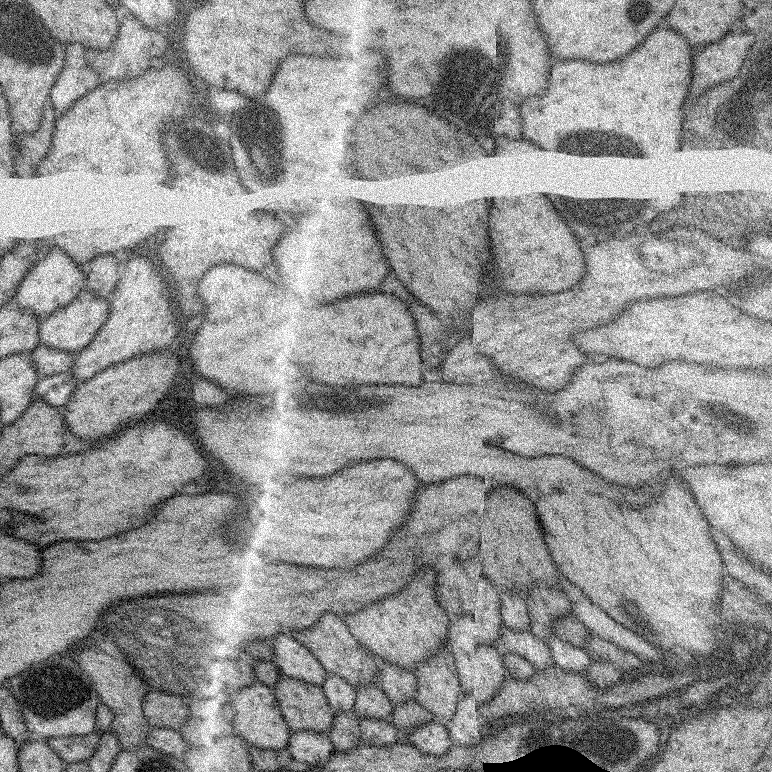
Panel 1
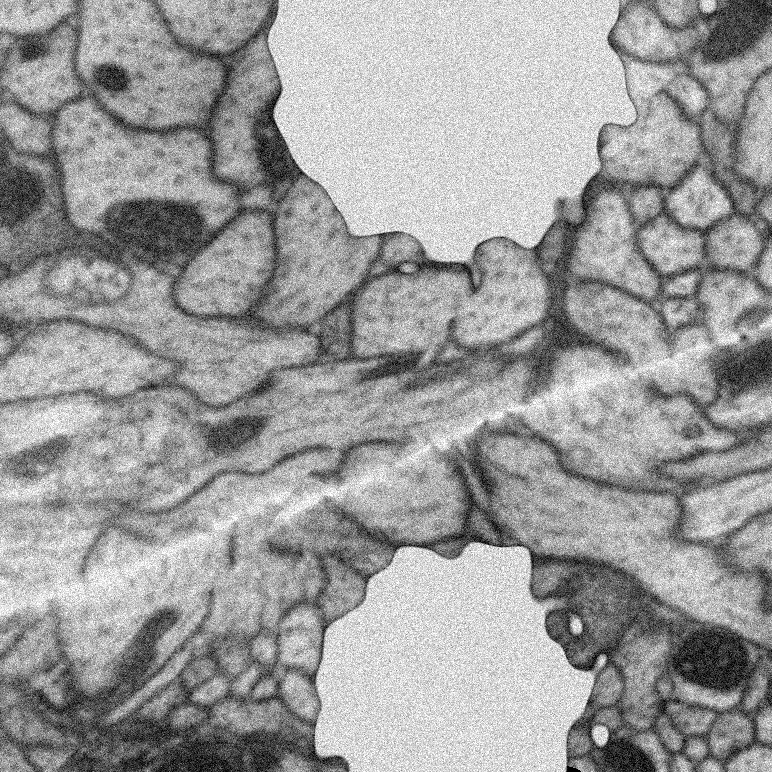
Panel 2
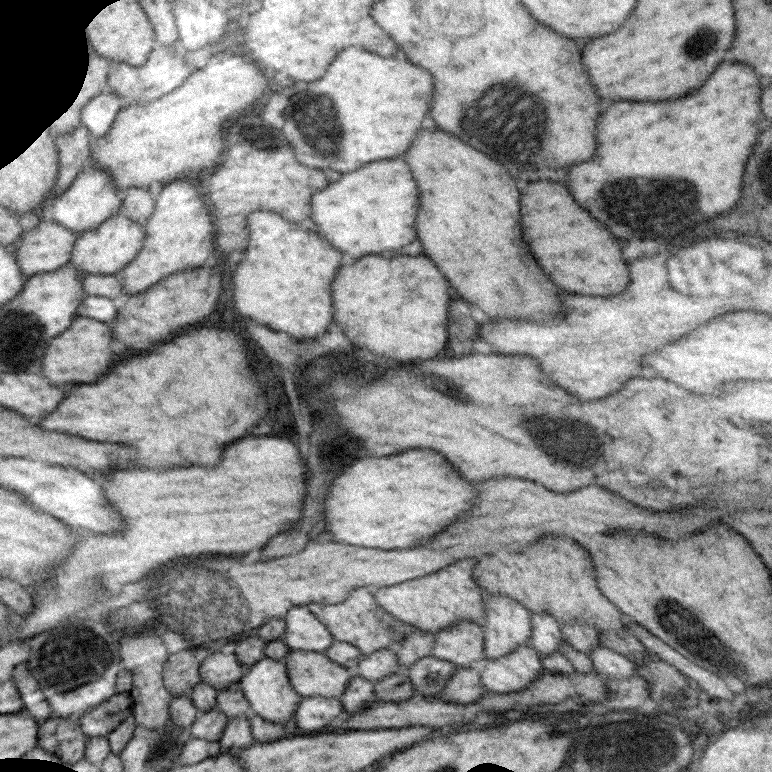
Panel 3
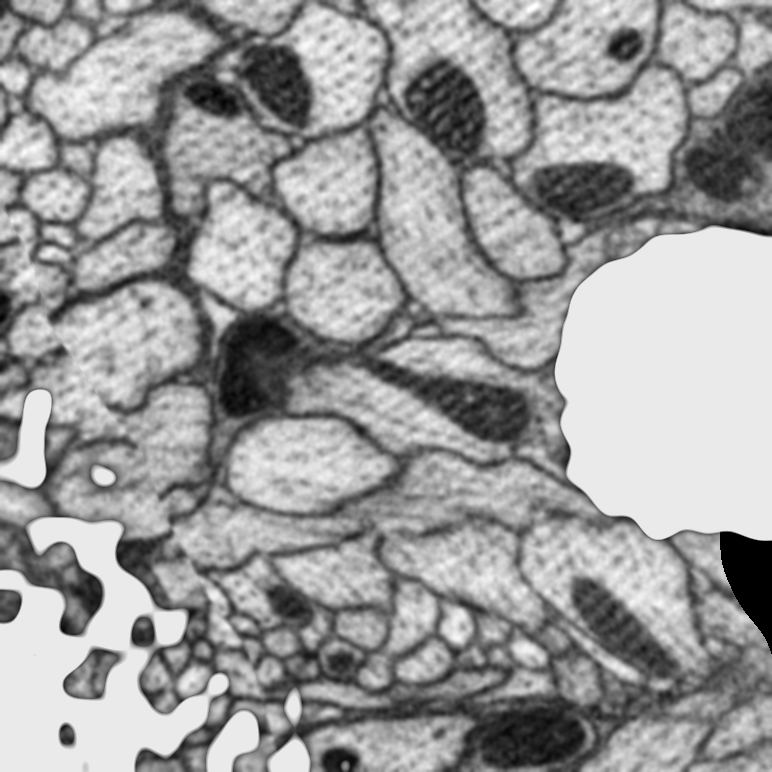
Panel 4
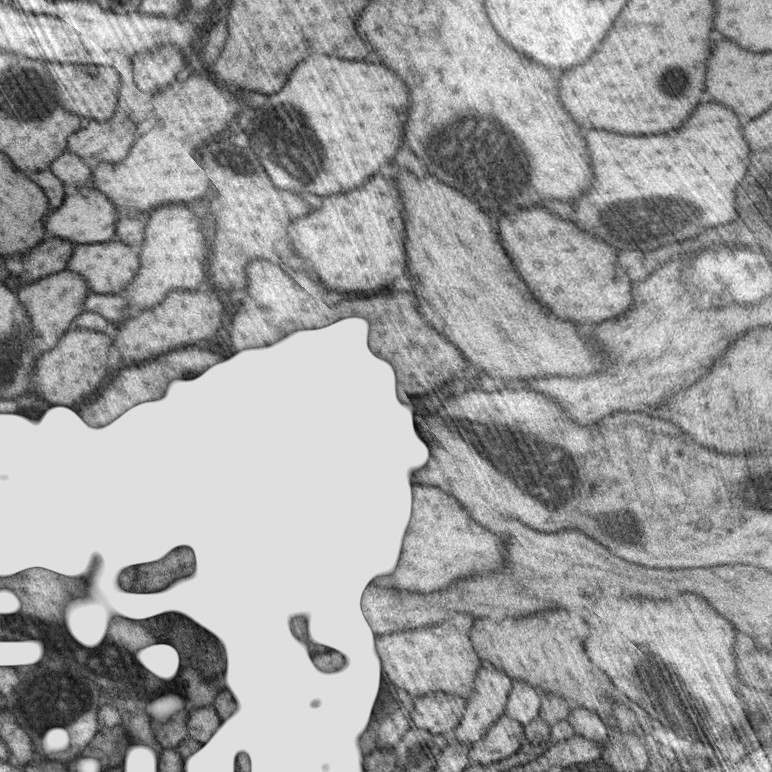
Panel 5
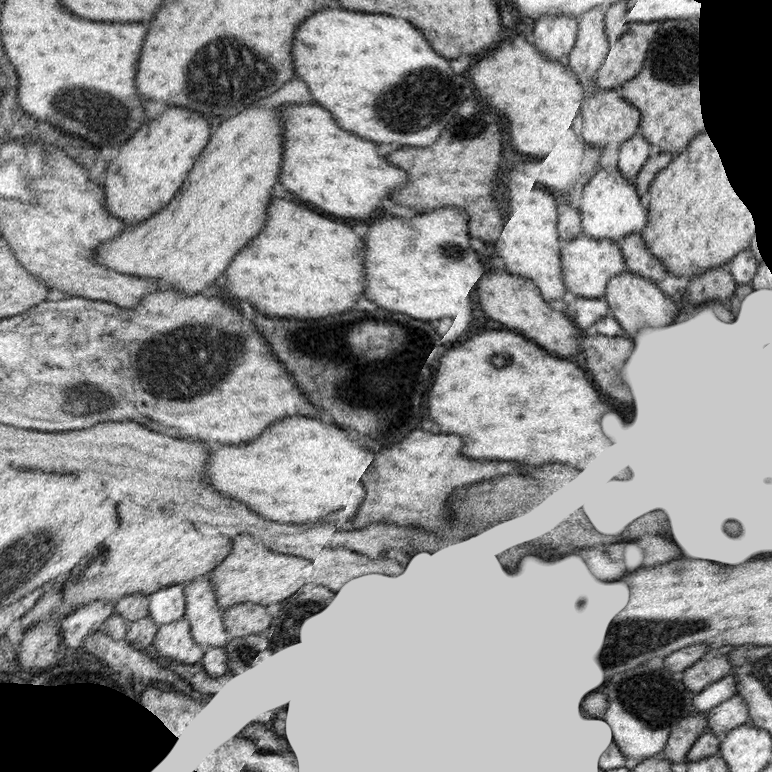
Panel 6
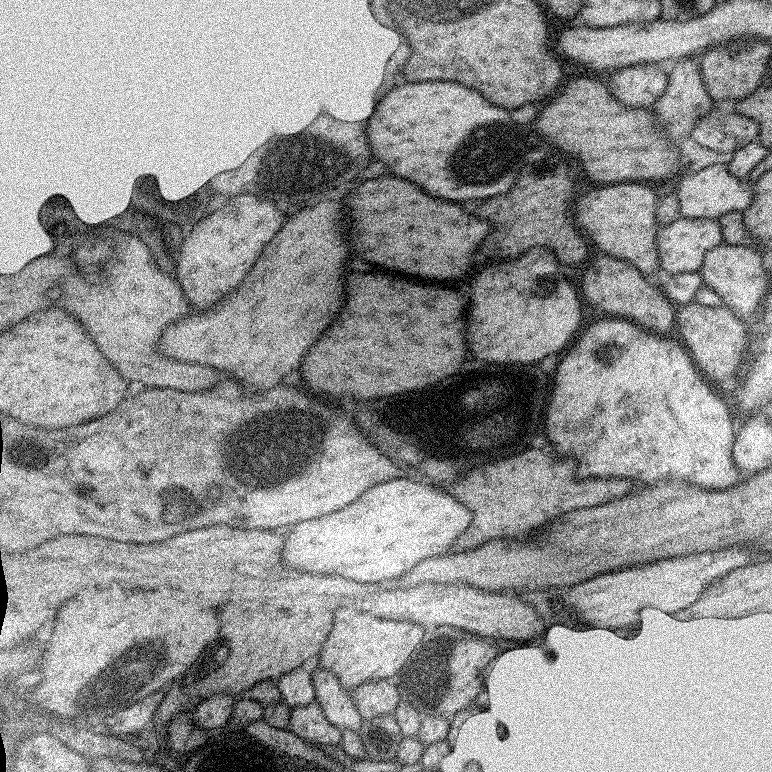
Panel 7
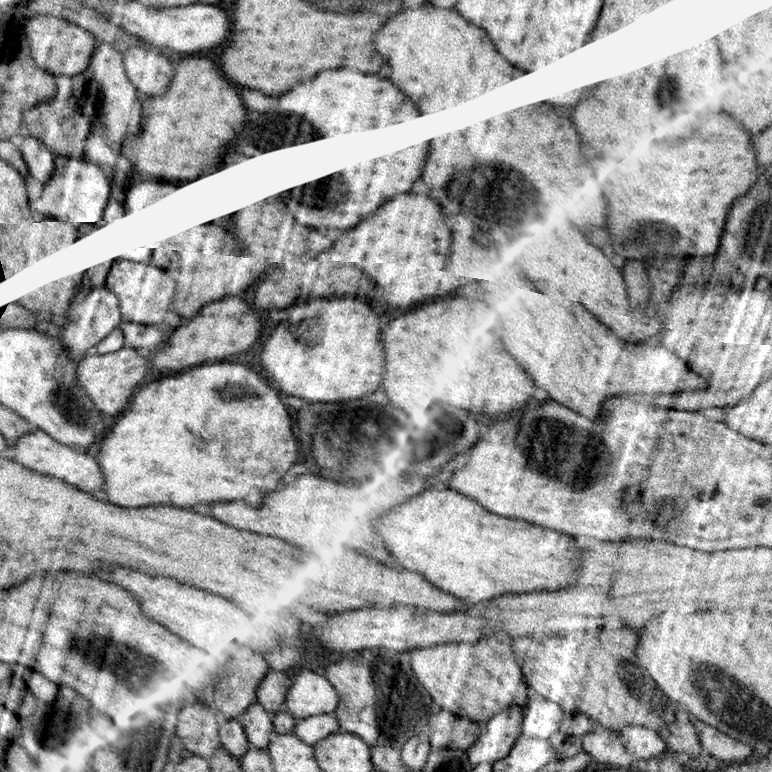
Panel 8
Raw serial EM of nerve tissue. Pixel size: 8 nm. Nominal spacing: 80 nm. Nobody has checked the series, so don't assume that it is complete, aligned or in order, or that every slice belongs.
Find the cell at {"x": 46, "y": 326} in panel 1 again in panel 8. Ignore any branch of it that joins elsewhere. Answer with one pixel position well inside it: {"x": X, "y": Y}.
{"x": 146, "y": 290}

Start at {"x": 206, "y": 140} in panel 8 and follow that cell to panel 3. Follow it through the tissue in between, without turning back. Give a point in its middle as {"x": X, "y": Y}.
{"x": 161, "y": 141}

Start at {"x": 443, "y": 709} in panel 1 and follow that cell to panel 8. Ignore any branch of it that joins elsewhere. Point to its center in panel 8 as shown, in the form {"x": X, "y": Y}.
{"x": 447, "y": 730}

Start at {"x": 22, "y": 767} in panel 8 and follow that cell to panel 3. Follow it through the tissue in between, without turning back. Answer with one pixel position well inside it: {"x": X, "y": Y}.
{"x": 32, "y": 694}

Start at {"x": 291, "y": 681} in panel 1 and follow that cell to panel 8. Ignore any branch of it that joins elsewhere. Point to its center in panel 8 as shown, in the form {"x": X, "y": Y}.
{"x": 344, "y": 756}

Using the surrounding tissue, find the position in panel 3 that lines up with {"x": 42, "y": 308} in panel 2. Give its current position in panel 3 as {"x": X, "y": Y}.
{"x": 757, "y": 298}

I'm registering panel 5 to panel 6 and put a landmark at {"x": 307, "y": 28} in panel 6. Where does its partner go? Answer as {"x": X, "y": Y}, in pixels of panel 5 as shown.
{"x": 404, "y": 90}

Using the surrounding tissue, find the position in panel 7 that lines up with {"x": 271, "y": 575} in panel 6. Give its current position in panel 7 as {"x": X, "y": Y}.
{"x": 382, "y": 641}

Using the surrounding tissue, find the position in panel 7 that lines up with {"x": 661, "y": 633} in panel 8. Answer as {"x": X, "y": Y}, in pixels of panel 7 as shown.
{"x": 187, "y": 616}

